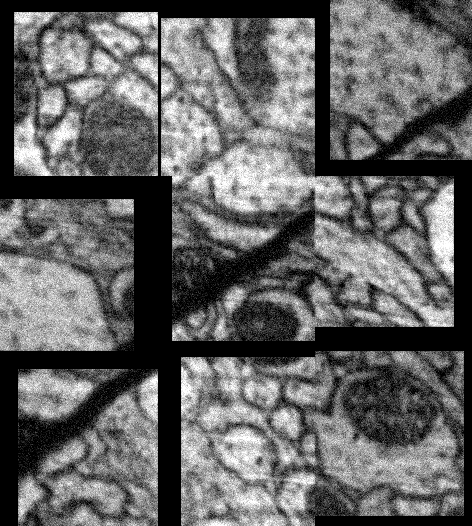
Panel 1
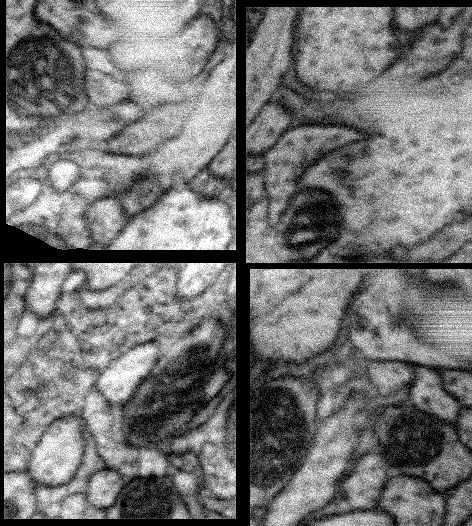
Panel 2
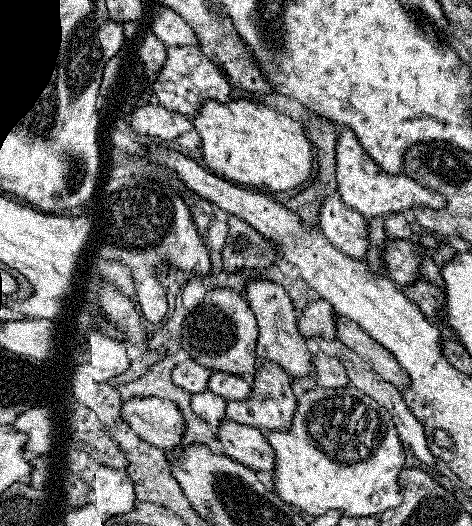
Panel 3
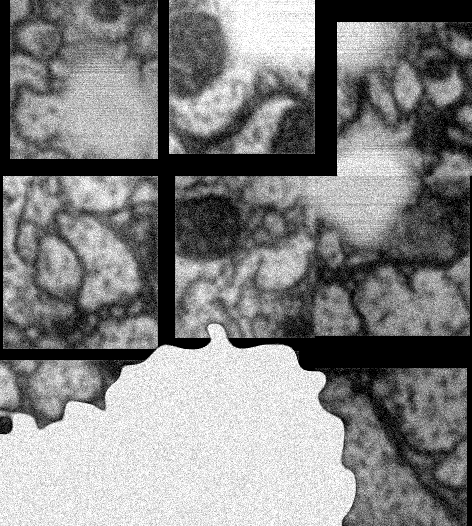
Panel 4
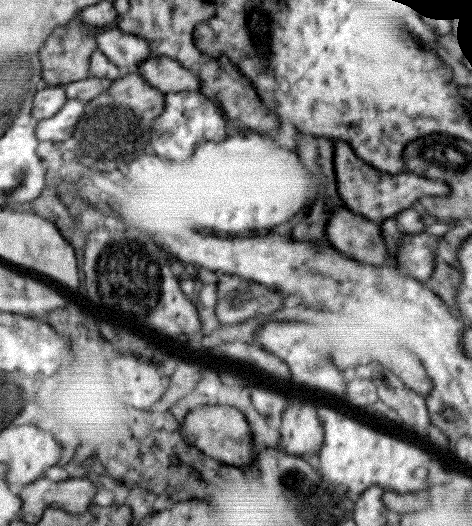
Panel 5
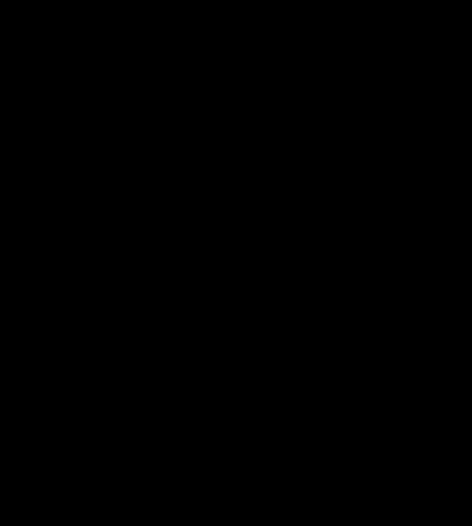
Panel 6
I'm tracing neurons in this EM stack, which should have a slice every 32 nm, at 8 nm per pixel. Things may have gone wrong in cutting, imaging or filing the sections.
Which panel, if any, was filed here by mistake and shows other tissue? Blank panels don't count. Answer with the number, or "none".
4

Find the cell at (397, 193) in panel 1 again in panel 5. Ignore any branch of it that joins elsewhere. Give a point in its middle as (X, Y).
(418, 252)

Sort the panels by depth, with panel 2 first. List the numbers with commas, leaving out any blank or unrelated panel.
2, 5, 3, 1

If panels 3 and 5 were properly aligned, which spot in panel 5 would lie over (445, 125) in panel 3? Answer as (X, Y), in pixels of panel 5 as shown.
(440, 121)

